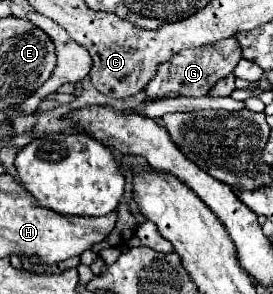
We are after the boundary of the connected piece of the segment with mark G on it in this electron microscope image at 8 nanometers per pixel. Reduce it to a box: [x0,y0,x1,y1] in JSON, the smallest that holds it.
[146,38,242,100]

